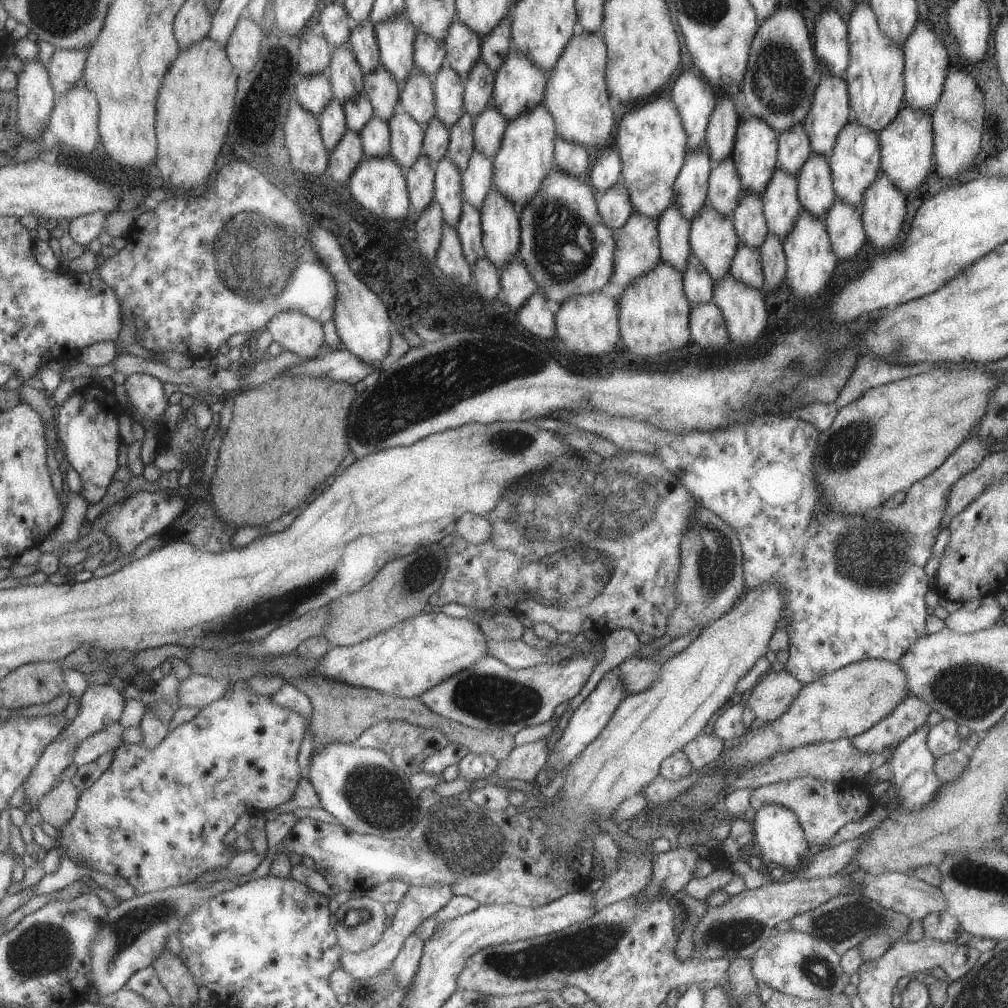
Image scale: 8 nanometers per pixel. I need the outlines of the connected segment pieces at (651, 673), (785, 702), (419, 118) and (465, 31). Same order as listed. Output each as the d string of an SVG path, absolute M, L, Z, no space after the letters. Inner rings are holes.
M630 657L621 661L616 667L622 674L622 683L627 694L640 693L657 680L662 662L651 659Z
M784 669L767 671L751 688L745 707L763 723L774 721L789 708L802 688L803 684Z
M413 68L404 83L399 84L398 101L404 106L405 112L418 122L421 128L435 117L435 101L432 91L432 78Z
M455 18L447 27L444 43L445 61L460 76L467 76L471 67L480 60L480 38Z

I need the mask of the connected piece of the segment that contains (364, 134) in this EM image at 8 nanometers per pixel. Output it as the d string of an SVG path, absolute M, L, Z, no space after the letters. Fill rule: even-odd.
M373 114L358 133L362 140L362 149L365 157L389 155L390 130L387 121Z

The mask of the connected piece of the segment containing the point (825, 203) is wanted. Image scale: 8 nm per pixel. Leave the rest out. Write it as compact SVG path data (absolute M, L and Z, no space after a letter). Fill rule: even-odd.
M811 153L799 167L796 176L798 201L814 217L823 218L836 194L827 157Z

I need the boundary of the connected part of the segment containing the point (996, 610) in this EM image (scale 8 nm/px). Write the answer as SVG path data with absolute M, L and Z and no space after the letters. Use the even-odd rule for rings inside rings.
M983 597L980 601L980 606L975 610L960 608L949 613L943 620L944 627L956 633L972 633L993 625L1003 613L1003 606L991 597Z

